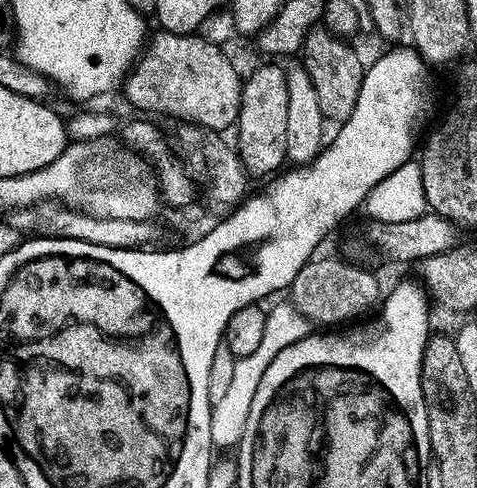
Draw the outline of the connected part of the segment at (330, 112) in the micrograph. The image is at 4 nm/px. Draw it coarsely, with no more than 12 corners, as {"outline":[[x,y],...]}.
{"outline":[[317,27],[301,63],[326,120],[358,103],[365,63],[348,42]]}

